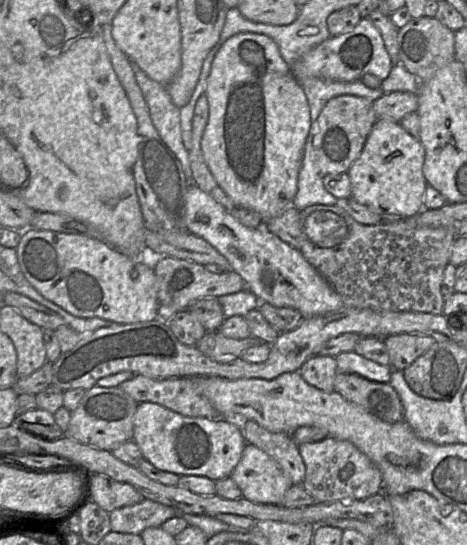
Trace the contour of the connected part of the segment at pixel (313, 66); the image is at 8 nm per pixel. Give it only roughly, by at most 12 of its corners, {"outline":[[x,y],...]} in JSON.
{"outline":[[368,18],[303,54],[292,71],[351,82],[392,66]]}

